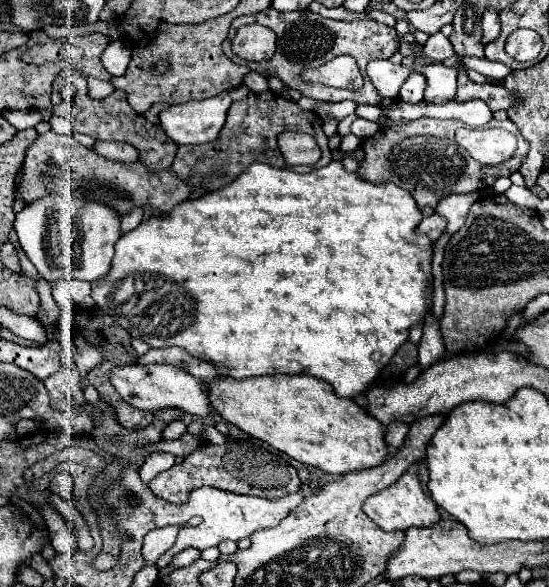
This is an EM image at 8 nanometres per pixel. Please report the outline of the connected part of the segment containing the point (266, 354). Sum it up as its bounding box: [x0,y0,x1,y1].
[93,160,433,398]

